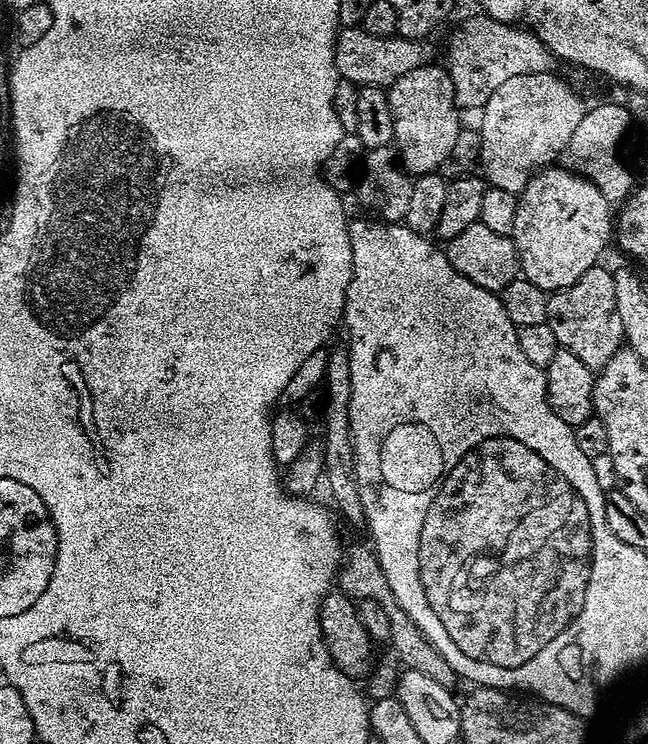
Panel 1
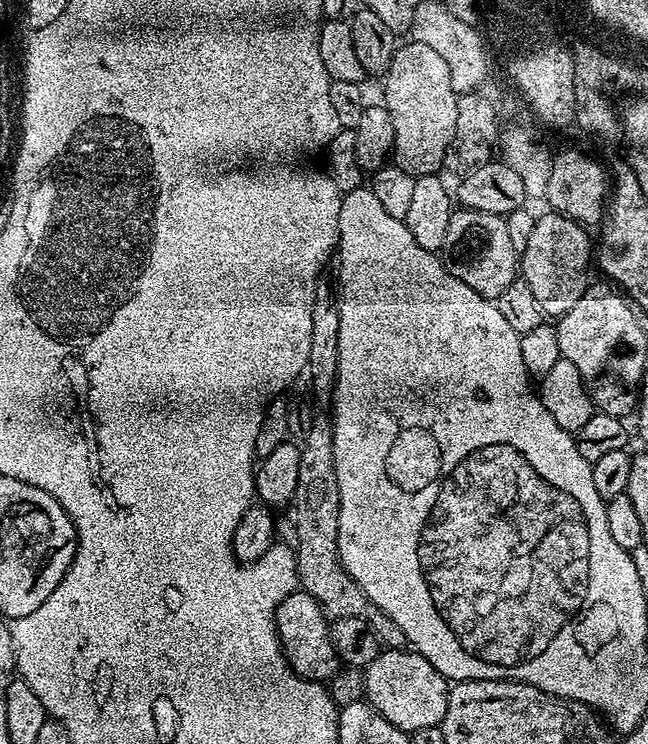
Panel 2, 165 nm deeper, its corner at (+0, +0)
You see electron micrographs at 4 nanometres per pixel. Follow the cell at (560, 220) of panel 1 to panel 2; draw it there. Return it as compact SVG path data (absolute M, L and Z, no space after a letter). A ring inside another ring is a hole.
M551 210L545 211L545 216L542 214L536 216L536 221L533 224L533 229L530 230L530 238L526 241L526 246L524 247L524 251L519 253L518 256L518 272L519 275L525 280L525 282L530 286L530 290L534 290L534 294L538 297L538 302L542 302L542 306L544 307L545 313L549 317L558 318L560 317L566 310L570 310L570 306L574 306L574 302L578 302L578 298L582 298L582 294L584 293L584 289L589 287L590 279L588 280L588 255L590 257L594 252L594 244L588 241L588 232L589 229L585 227L585 225L580 224L576 220L571 220L569 216L564 216L561 212L553 212Z

